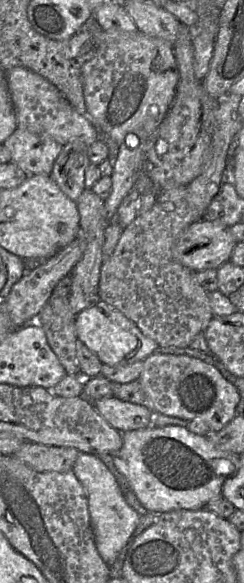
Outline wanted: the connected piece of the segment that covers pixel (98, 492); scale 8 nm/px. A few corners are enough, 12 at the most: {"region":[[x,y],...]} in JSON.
{"region":[[98,456],[73,472],[86,493],[98,553],[110,566],[141,515]]}

